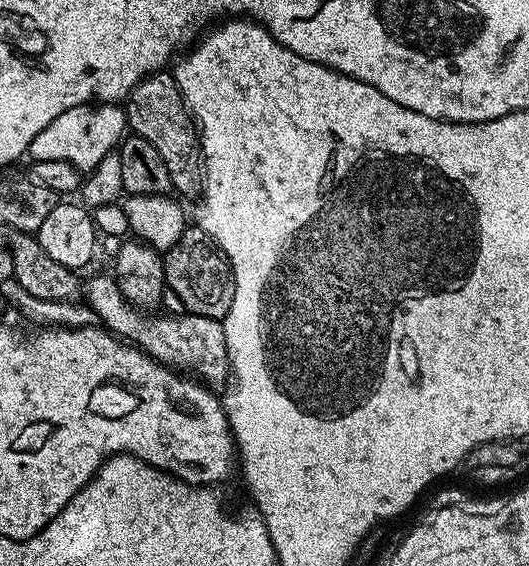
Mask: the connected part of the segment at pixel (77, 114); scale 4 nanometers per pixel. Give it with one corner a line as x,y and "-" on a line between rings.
86,104
67,108
63,116
55,116
55,120
51,120
35,140
31,140
27,154
33,162
67,160
78,170
88,172
95,169
103,156
114,153
126,130
125,111
120,105

